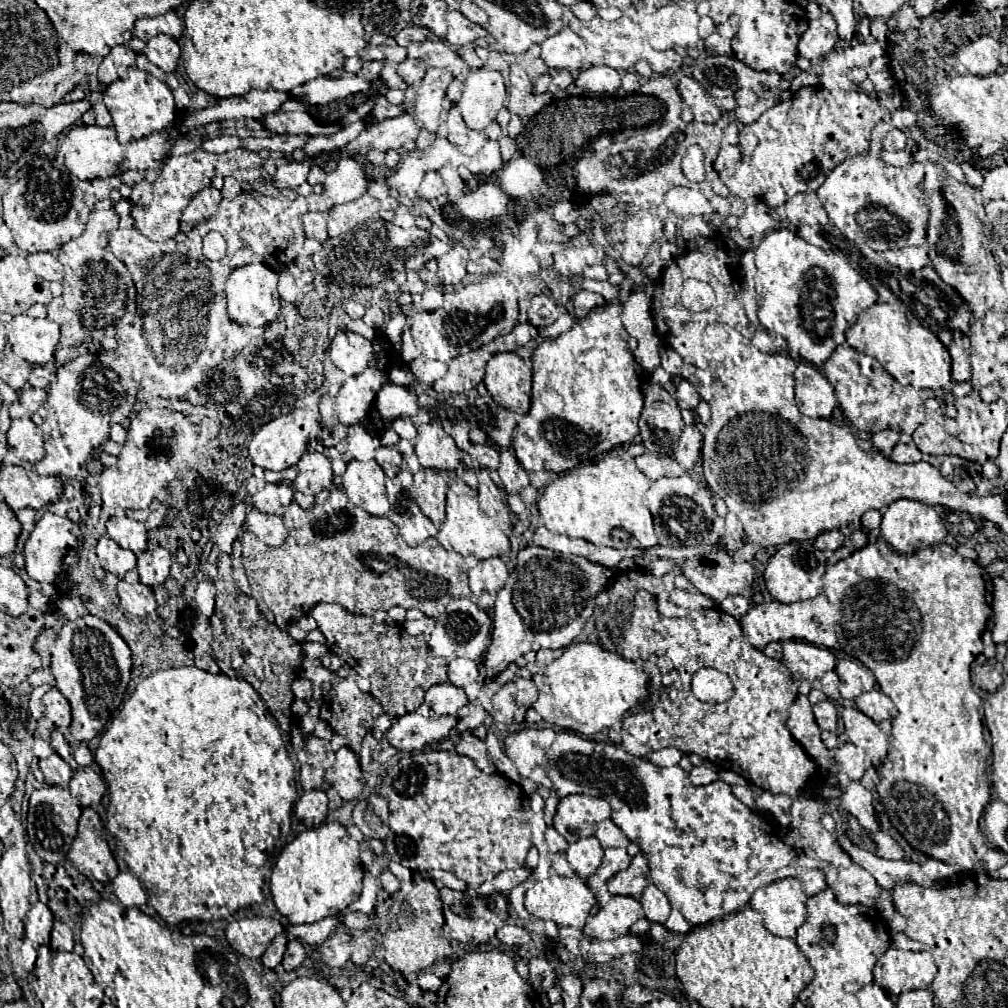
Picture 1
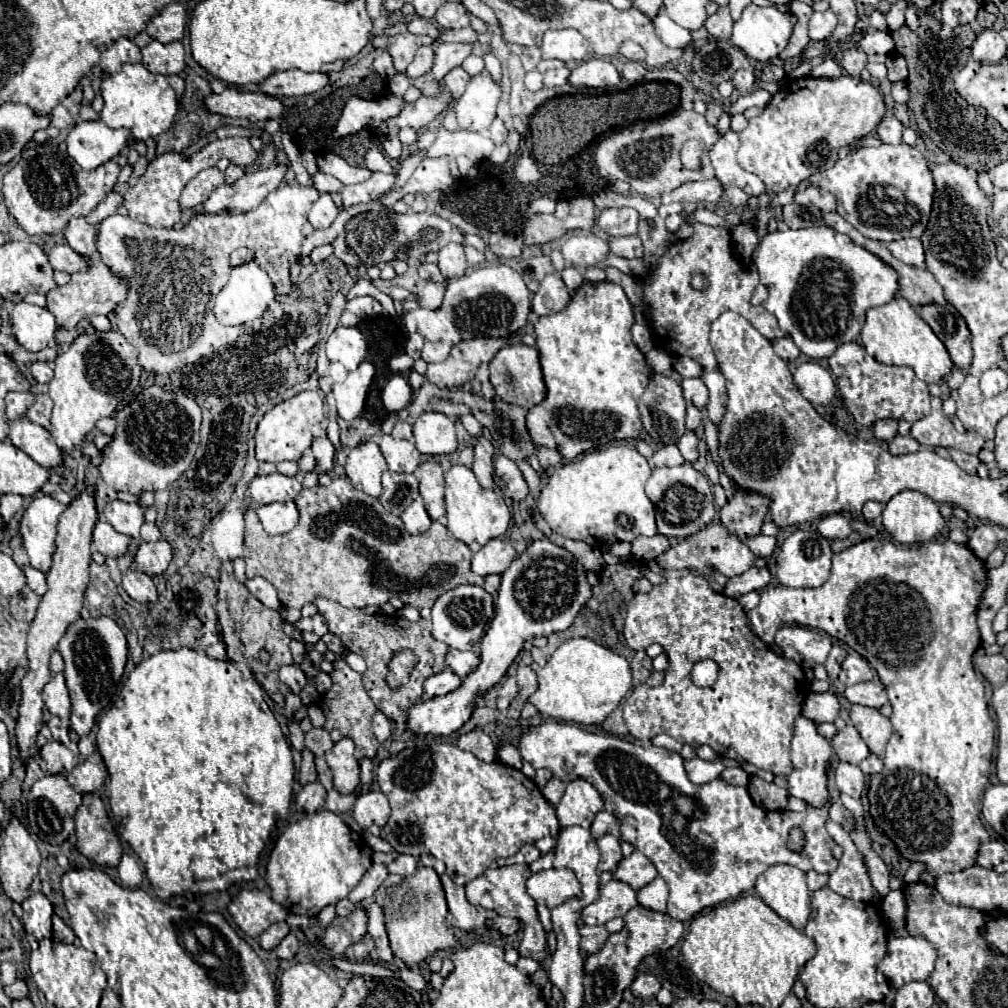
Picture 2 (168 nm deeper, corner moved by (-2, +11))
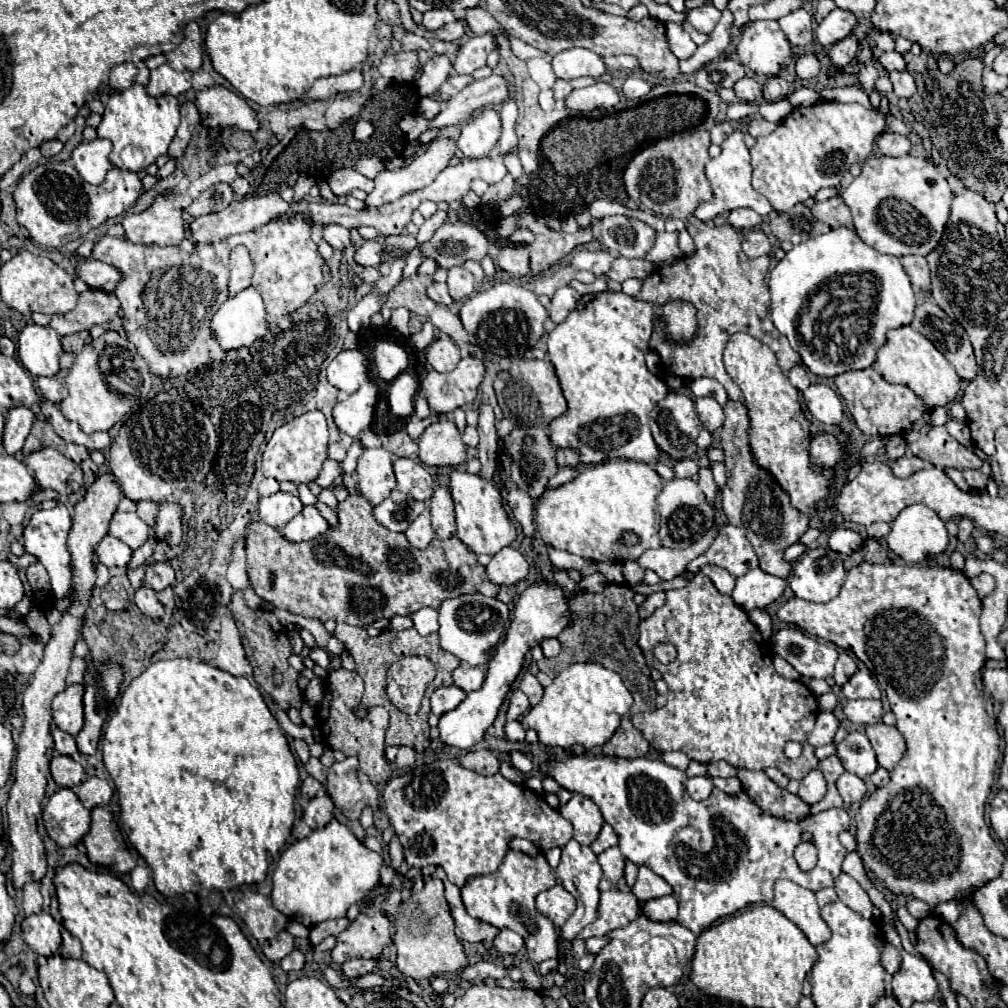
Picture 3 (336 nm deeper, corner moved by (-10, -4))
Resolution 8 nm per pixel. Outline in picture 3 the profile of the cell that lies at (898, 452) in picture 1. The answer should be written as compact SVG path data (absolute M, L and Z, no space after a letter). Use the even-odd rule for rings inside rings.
M906 454L906 456L902 456L902 458L898 458L896 462L890 464L894 476L898 476L898 478L908 478L908 476L912 476L914 472L922 470L924 466L926 466L926 464L924 464L920 458L912 456L912 454Z

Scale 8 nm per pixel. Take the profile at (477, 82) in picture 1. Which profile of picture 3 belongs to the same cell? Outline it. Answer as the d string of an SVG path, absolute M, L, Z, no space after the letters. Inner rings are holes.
M484 108L462 126L458 148L466 158L484 158L500 138L500 116L492 108Z

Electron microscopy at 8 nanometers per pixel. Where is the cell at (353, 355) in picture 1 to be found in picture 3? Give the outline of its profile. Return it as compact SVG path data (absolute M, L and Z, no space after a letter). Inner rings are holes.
M342 350L328 364L328 382L340 390L340 402L347 400L366 380L366 358L360 350Z

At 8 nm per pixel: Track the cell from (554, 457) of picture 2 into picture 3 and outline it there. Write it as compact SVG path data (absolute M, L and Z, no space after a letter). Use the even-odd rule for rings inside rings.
M560 448L556 452L556 460L558 460L558 466L560 468L564 468L564 466L578 466L580 464L578 454L572 448Z

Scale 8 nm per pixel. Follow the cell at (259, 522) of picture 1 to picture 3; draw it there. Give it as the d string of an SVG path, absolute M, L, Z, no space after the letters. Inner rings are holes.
M304 506L304 510L282 528L282 534L292 542L302 542L320 536L328 528L330 524L320 516L316 506Z

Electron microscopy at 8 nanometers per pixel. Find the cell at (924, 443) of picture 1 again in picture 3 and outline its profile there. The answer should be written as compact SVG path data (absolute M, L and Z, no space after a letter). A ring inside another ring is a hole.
M934 426L930 428L930 432L926 436L920 436L916 442L908 444L910 452L922 460L928 460L932 462L934 466L938 468L956 468L956 470L966 470L966 468L972 468L972 470L978 470L982 466L982 460L972 452L968 450L966 446L962 446L958 440L954 440L948 432L946 432L946 426Z

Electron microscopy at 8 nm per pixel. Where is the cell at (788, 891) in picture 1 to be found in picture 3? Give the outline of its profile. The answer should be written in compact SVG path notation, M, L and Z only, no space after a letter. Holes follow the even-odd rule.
M778 880L774 890L772 906L792 920L814 946L824 944L830 938L830 928L820 916L820 906L816 904L812 890L806 890L792 880Z

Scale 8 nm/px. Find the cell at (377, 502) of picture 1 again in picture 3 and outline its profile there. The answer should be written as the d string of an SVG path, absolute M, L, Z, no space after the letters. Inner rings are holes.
M364 448L356 474L358 490L370 504L380 504L396 488L392 454L386 448Z

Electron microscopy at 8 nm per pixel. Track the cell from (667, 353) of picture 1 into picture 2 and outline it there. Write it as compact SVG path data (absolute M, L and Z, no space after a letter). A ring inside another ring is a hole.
M674 357L674 369L682 377L700 377L700 373L702 373L702 367L690 357Z

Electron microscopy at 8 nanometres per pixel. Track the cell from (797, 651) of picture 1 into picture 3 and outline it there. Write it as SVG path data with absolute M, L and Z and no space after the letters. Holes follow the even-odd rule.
M782 628L770 636L776 656L790 662L800 676L828 678L834 672L838 658L836 648L822 644L818 638L804 634L796 628Z

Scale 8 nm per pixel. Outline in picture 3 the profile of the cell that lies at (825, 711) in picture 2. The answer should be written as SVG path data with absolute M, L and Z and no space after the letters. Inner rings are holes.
M820 710L818 718L816 718L816 726L810 732L808 740L812 746L824 746L830 744L834 740L834 734L838 730L838 718L832 712L824 712Z

